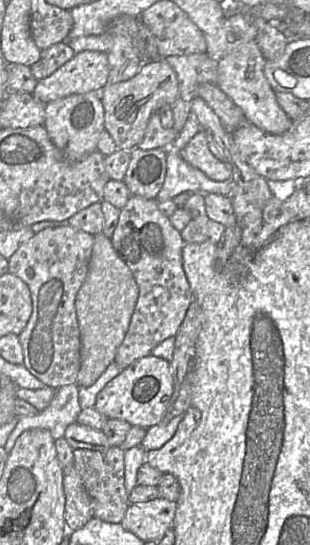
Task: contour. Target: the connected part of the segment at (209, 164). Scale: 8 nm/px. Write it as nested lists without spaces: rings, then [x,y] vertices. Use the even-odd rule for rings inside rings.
[[[204,131],[198,132],[181,150],[181,157],[214,181],[231,180],[231,167],[212,154]]]

